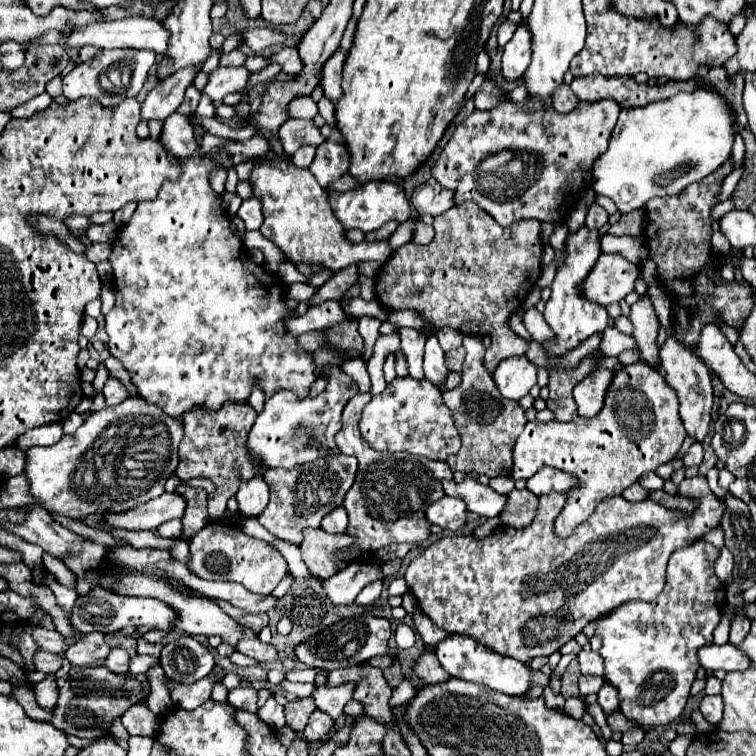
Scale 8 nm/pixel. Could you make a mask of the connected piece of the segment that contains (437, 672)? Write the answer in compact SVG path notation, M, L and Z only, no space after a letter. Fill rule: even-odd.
M426 647L412 665L412 677L422 679L424 683L442 683L442 681L448 681L450 675L444 671L440 661L436 659L436 653Z

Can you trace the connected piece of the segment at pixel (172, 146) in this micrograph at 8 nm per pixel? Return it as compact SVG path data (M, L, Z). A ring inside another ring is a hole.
M172 113L164 121L160 143L178 159L192 155L192 151L196 149L196 139L194 139L194 131L188 117L180 113Z

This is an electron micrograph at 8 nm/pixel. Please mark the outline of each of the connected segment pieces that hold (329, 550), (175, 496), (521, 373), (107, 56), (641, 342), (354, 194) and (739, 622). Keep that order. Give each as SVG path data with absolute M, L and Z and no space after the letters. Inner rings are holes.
M308 527L304 531L300 549L302 549L302 559L310 569L310 573L318 579L326 579L336 573L332 555L350 545L352 545L352 537L348 535L332 535L326 533L322 527L318 529Z
M174 491L174 493L162 493L160 497L144 503L144 505L136 505L130 511L108 513L108 515L104 515L104 519L110 525L122 527L122 529L156 531L162 523L166 523L170 519L180 519L184 515L184 509L186 509L186 499Z
M526 355L508 357L498 365L492 377L506 399L518 401L536 385L536 365L528 361Z
M136 49L102 51L90 63L80 63L68 75L64 75L64 97L68 101L90 97L104 107L116 107L124 99L132 99L140 93L146 75L154 63L156 63L154 51L136 51Z
M640 299L638 303L632 305L630 321L634 323L634 341L640 347L640 357L652 365L660 365L658 357L658 345L656 345L656 335L658 335L658 321L656 321L656 311L648 299Z
M370 181L364 183L352 191L338 193L330 191L328 193L328 203L336 215L336 219L346 227L346 229L362 229L362 231L376 231L384 223L396 219L398 223L404 223L410 219L410 203L406 199L404 187L398 181Z
M734 617L732 625L730 625L730 643L738 645L748 631L750 631L750 619L746 619L746 617Z

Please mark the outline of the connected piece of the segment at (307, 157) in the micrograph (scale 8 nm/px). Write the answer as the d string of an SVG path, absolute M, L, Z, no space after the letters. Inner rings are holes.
M302 145L294 155L292 155L292 163L300 169L308 169L312 159L314 159L314 145Z

